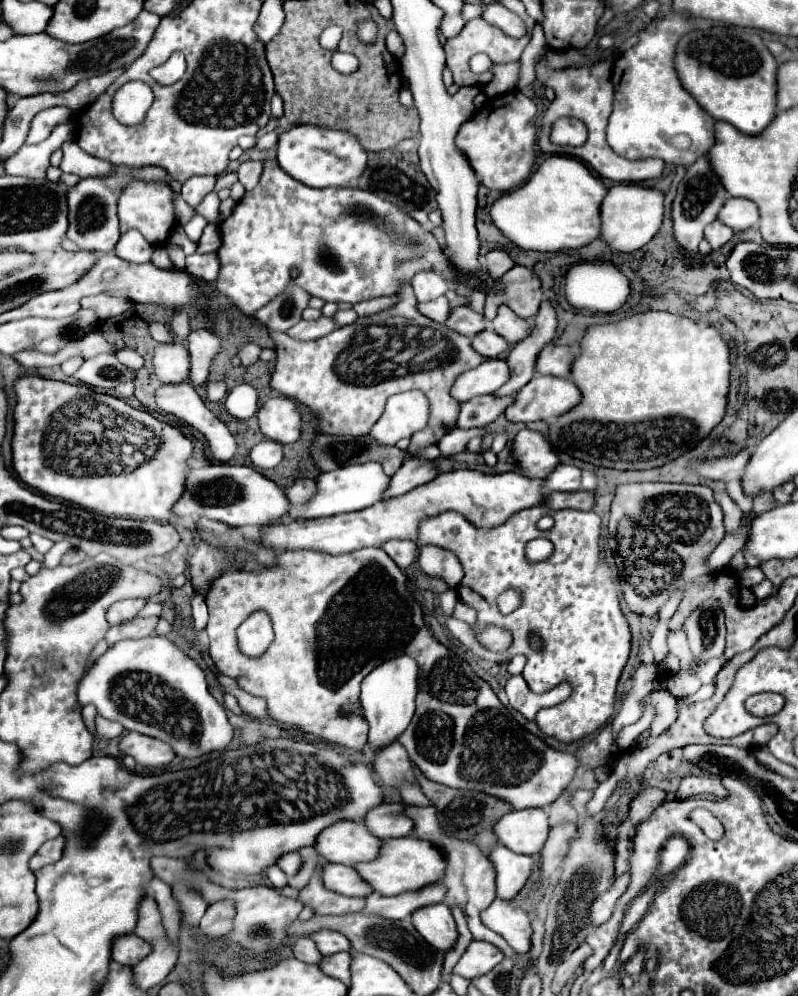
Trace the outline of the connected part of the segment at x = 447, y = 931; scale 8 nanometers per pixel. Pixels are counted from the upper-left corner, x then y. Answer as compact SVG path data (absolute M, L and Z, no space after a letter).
M437 903L433 907L423 907L411 915L415 929L423 935L423 939L437 951L449 951L455 947L459 937L455 919L445 903Z

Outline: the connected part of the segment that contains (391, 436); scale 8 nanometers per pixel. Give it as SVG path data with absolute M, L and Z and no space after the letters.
M405 391L389 397L385 413L373 425L371 437L379 445L395 445L403 437L425 429L429 421L429 399L421 391Z

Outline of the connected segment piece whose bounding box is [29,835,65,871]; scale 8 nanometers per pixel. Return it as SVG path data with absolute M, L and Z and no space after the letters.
M57 837L57 839L51 839L51 841L45 841L41 845L41 849L31 857L29 861L29 869L31 871L39 871L43 869L45 865L49 863L57 863L63 855L63 849L65 849L65 837Z

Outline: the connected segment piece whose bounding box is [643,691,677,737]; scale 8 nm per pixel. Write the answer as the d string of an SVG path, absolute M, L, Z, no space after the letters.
M653 691L643 699L643 703L645 701L651 701L651 705L655 707L655 719L651 723L651 731L657 737L677 719L677 699L669 691Z

